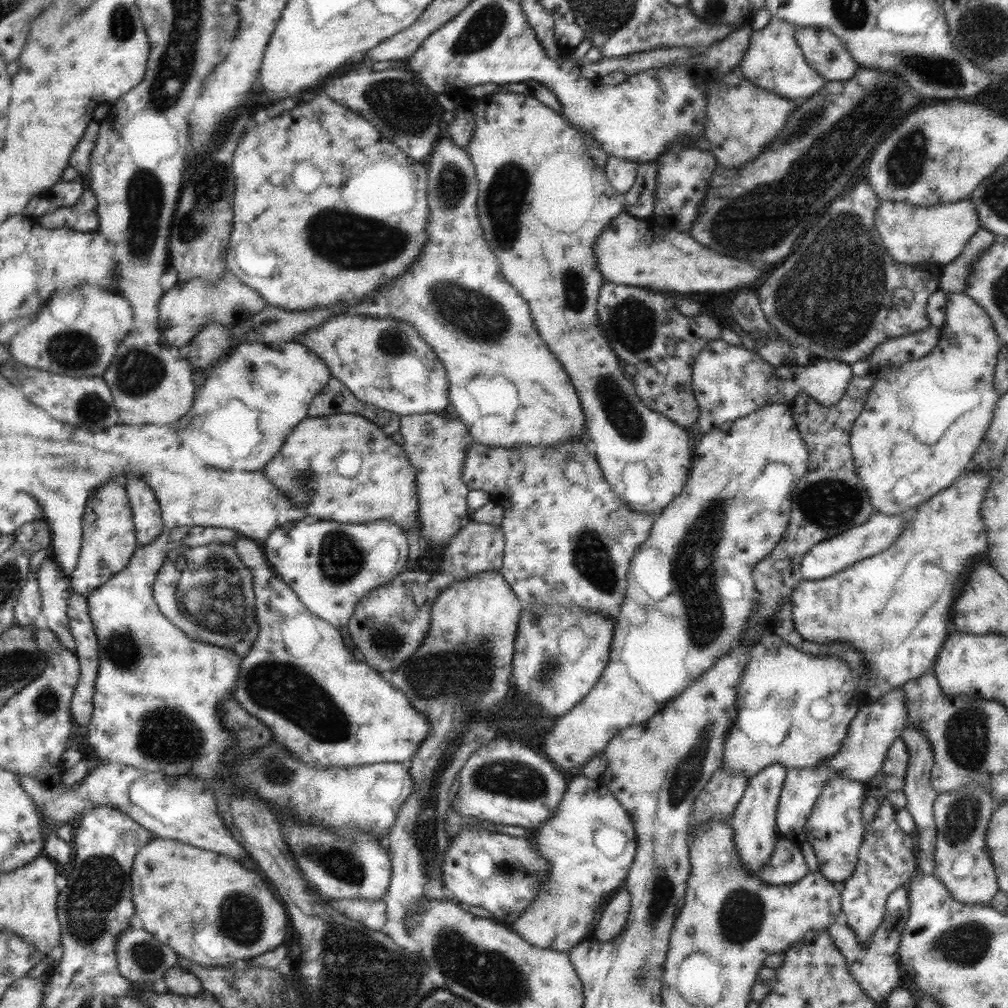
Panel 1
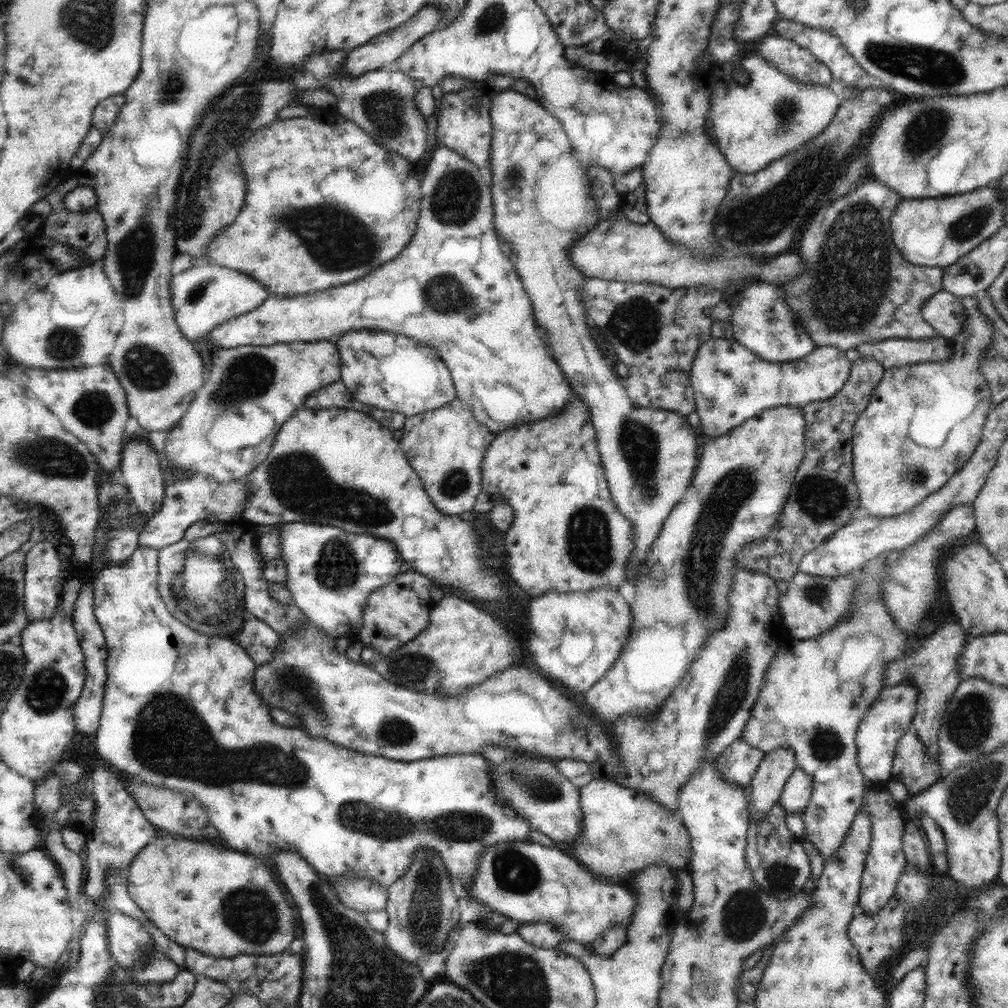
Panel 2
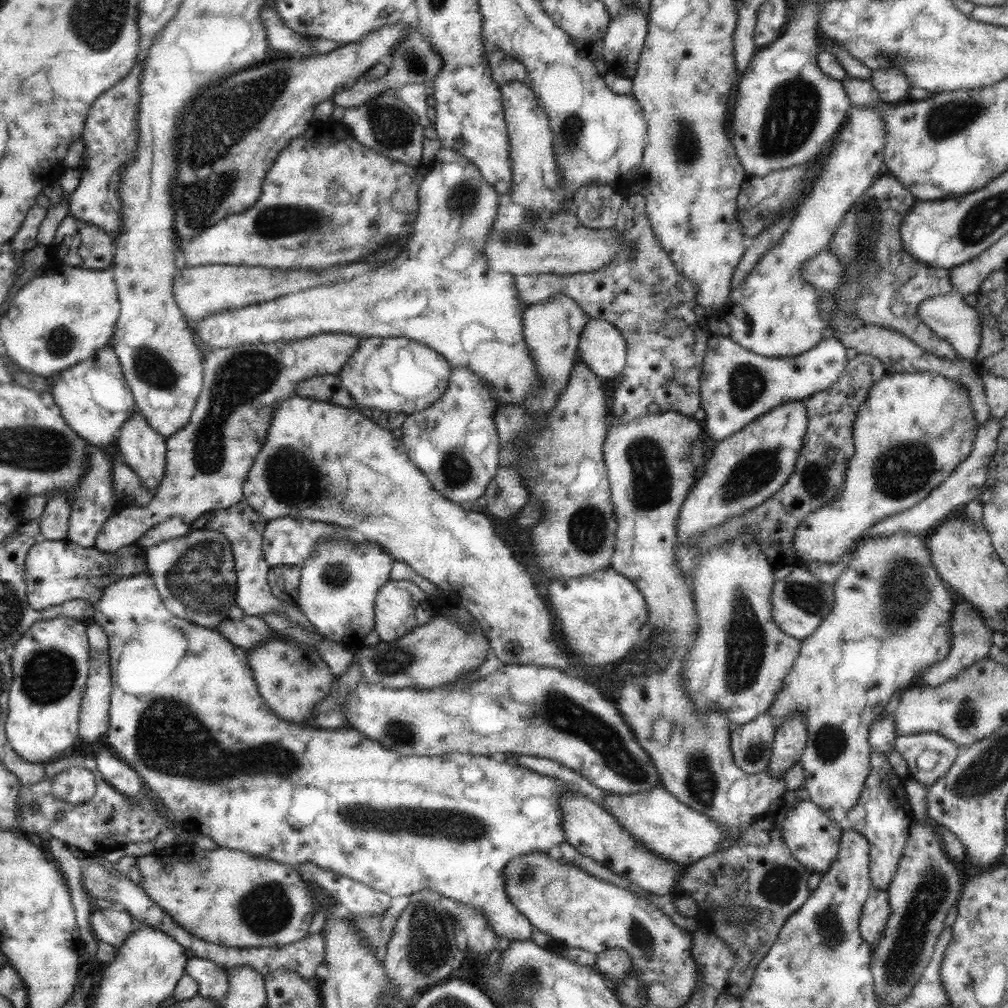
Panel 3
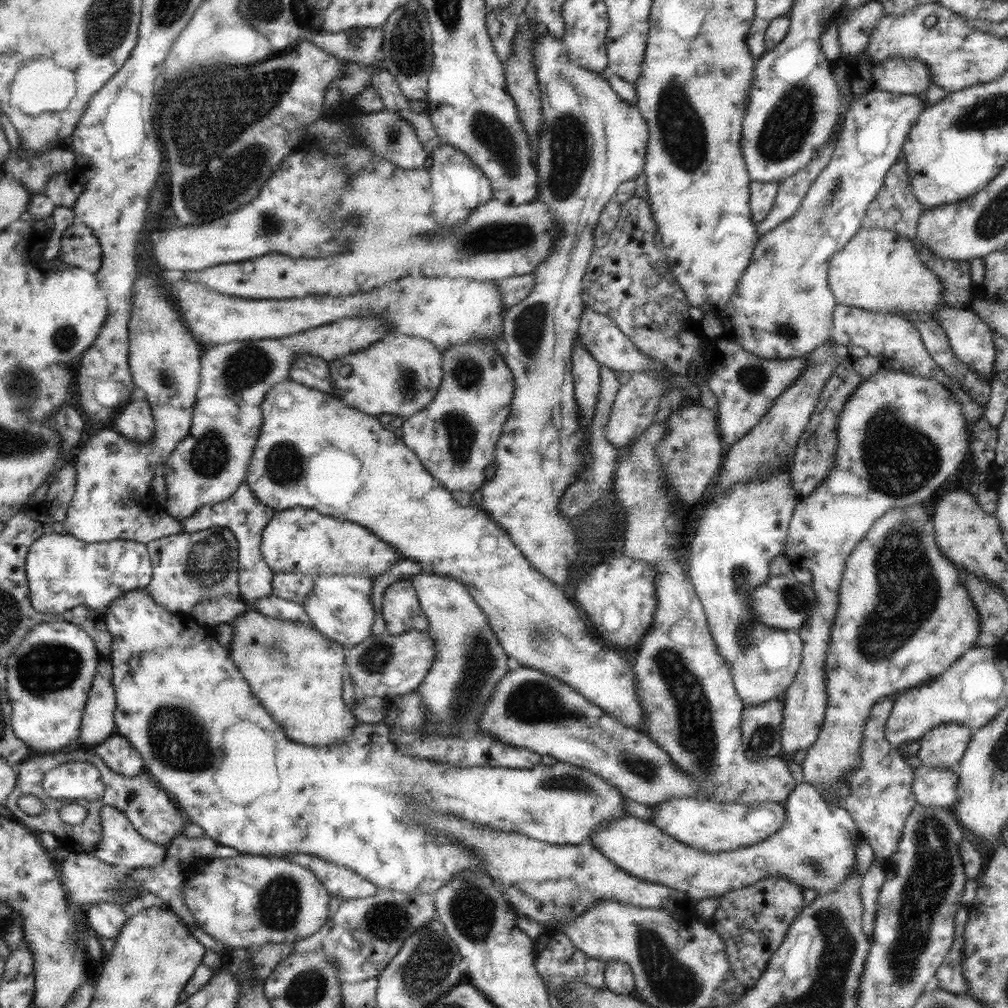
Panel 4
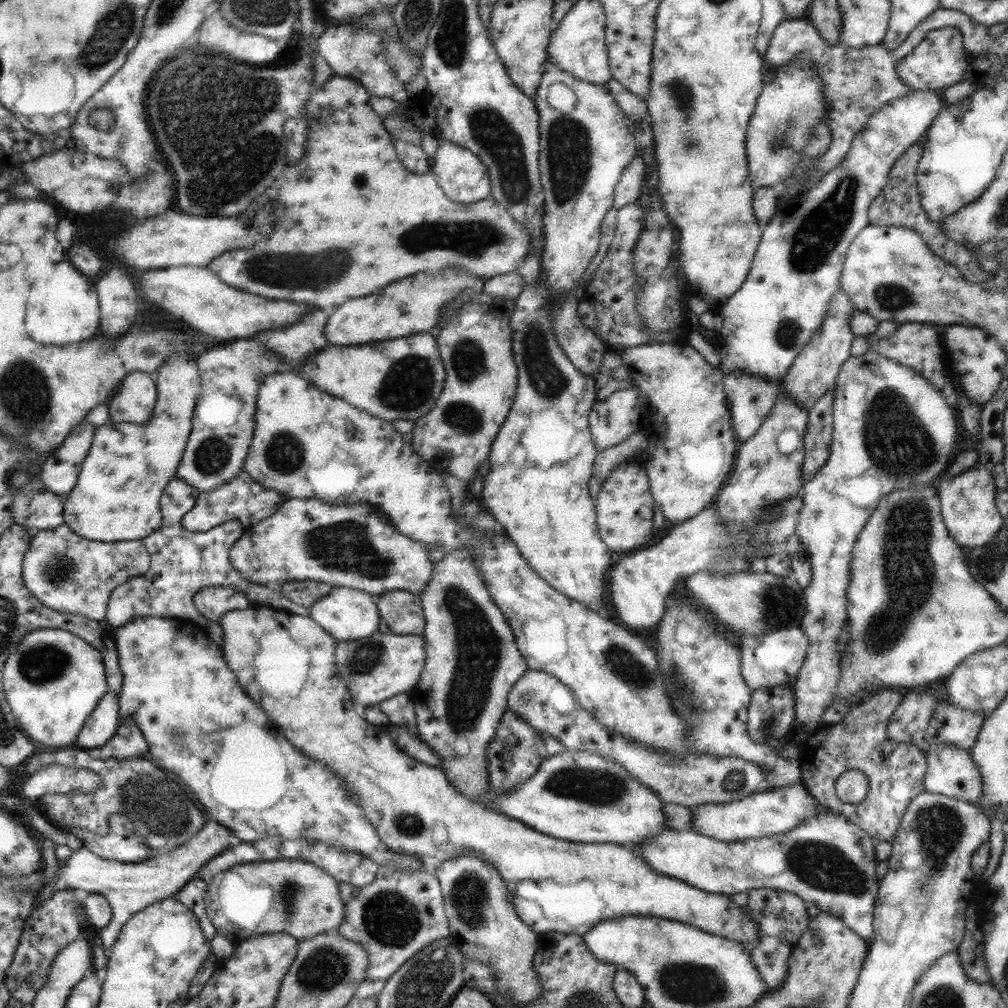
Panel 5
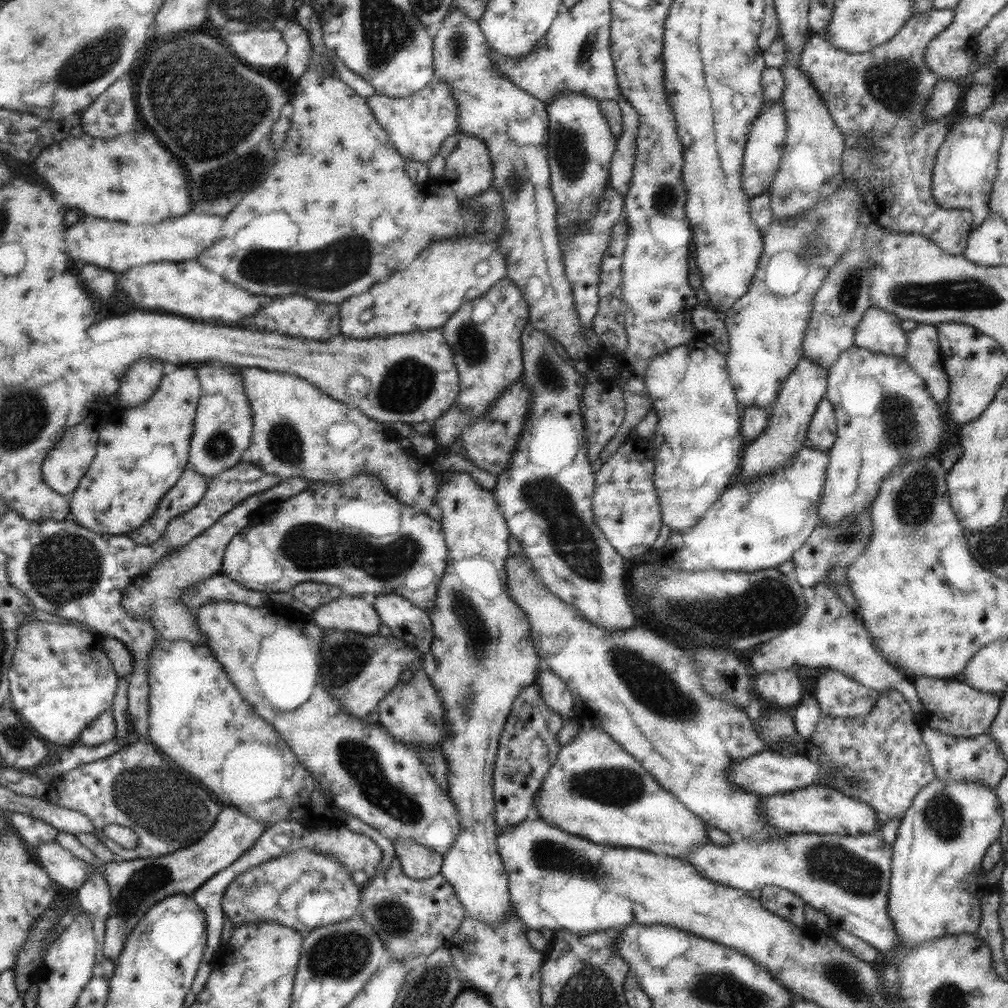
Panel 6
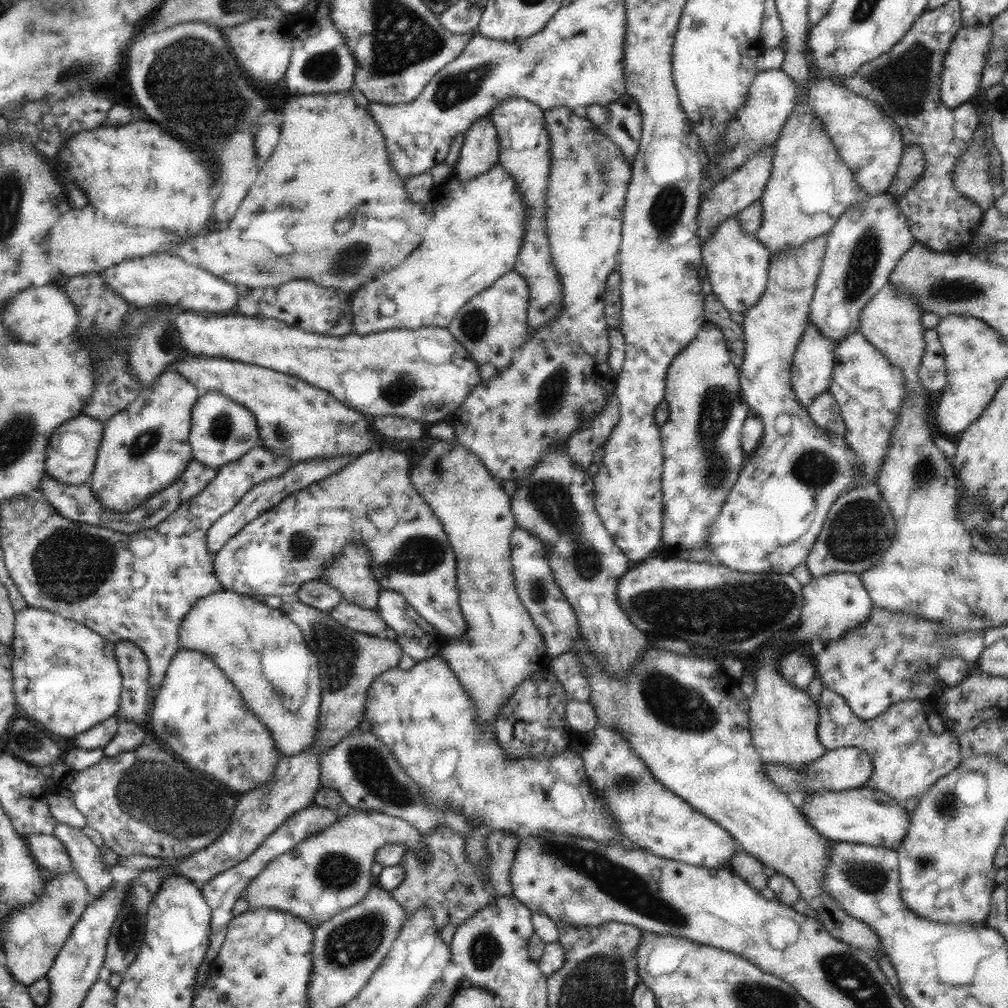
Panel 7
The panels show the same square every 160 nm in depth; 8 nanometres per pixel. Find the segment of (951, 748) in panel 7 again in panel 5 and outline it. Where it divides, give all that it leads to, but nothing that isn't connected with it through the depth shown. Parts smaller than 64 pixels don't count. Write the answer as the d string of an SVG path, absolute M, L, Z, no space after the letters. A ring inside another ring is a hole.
M881 689L874 692L870 699L854 706L840 723L821 724L818 730L801 743L798 759L802 770L801 782L819 804L844 816L877 842L893 840L911 800L924 790L924 775L927 773L927 759L924 752L920 751L913 742L896 742L887 735L888 720L891 720L894 710L900 706L902 698L904 696L894 689ZM854 768L860 769L868 777L868 794L858 803L848 804L836 796L835 784L841 774Z

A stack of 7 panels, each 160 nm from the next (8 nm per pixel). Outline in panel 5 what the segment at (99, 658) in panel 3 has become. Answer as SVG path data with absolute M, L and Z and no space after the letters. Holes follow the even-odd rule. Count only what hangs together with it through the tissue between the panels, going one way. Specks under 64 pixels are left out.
M106 692L100 704L88 716L75 740L75 746L88 750L104 746L116 734L122 722L119 716L119 702L114 692Z

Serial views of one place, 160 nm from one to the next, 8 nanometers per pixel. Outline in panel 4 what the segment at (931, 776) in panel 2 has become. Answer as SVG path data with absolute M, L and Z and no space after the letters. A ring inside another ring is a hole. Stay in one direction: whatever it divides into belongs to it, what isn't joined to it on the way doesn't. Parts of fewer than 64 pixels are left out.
M940 725L928 730L918 739L920 750L917 757L922 761L922 765L927 768L954 768L959 766L960 760L969 745L972 730L960 725Z

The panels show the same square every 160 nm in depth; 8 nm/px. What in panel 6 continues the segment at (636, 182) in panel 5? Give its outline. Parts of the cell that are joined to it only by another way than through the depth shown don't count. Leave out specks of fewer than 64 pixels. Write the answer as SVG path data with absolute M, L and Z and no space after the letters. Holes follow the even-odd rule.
M621 94L616 100L622 114L623 131L616 139L616 150L610 163L609 184L624 199L632 182L639 114L624 95Z

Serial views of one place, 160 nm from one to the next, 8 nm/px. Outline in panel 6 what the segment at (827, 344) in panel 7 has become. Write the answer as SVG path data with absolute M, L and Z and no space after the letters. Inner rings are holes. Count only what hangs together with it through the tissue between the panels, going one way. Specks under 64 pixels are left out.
M801 355L796 368L781 384L783 387L776 397L771 413L768 413L769 421L764 432L761 432L760 436L757 436L756 440L744 449L739 466L743 471L738 472L734 482L739 479L752 481L754 476L775 472L793 460L801 446L807 442L812 415L827 392L827 376L826 368L813 362L809 356Z

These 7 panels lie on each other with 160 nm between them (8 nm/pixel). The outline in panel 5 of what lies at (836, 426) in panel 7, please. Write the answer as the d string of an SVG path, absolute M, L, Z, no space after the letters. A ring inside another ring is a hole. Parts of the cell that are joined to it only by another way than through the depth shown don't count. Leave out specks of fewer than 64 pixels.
M834 388L827 390L808 411L808 424L803 434L804 479L812 478L826 464L833 437Z

